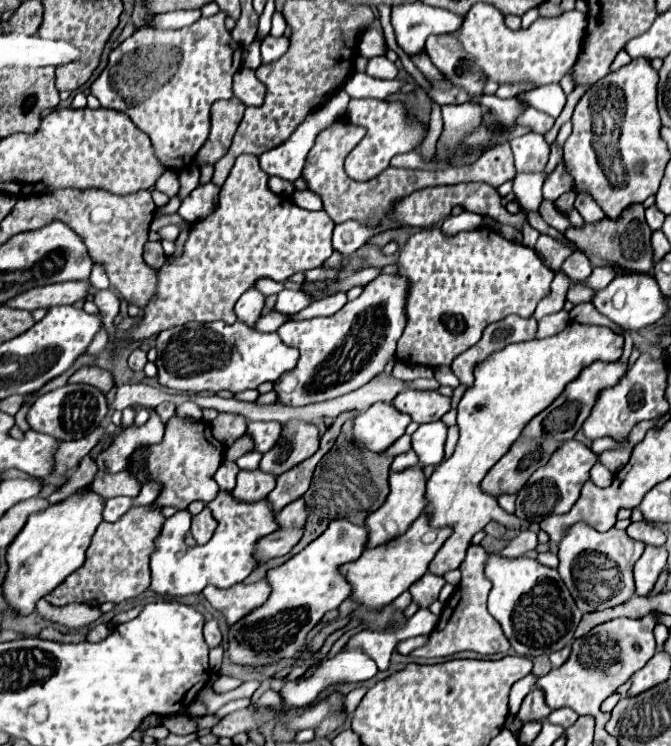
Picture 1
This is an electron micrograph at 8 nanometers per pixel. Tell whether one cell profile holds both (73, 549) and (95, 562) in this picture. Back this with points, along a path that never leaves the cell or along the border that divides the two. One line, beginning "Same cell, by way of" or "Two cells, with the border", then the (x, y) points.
Two cells, with the border (67, 578), (70, 574), (78, 571), (80, 566), (84, 565), (86, 550), (90, 546), (92, 536), (94, 536), (96, 531)

